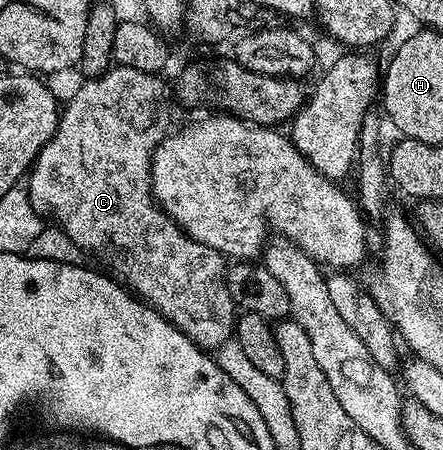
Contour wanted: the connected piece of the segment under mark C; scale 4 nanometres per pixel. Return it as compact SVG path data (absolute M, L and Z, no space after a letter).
M118 65L98 78L85 78L73 99L66 106L64 103L51 140L38 152L27 176L27 189L42 219L54 218L79 249L98 254L146 306L163 315L196 346L215 352L235 334L235 303L225 279L227 259L215 248L207 248L207 244L184 234L153 197L153 149L167 134L165 86L161 80L156 74Z

